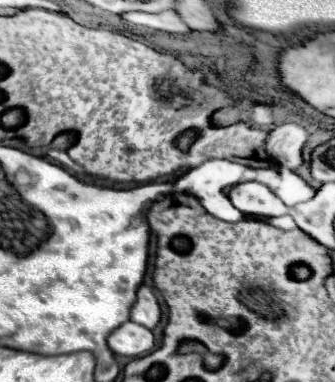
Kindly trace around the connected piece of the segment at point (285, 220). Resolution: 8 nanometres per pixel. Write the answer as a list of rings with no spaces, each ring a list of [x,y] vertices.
[[[281,215],[281,217],[271,217],[271,219],[267,219],[267,223],[271,223],[273,227],[279,227],[279,229],[285,229],[285,231],[287,231],[287,229],[295,229],[295,227],[297,227],[291,215]]]

